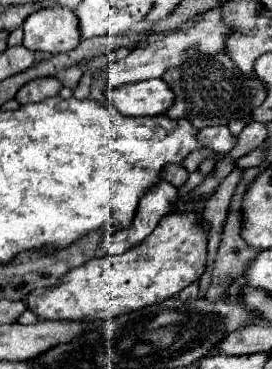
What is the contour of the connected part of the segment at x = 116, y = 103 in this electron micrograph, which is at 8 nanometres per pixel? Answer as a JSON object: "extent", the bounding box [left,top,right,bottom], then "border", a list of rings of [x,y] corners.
{"extent":[106,78,174,116],"border":[[[162,78],[106,90],[106,98],[124,116],[156,116],[174,104],[174,92]]]}

